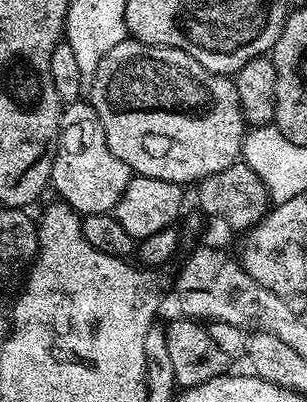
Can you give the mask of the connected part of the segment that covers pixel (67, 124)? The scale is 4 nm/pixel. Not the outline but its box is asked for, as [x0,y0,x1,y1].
[51,101,132,215]

